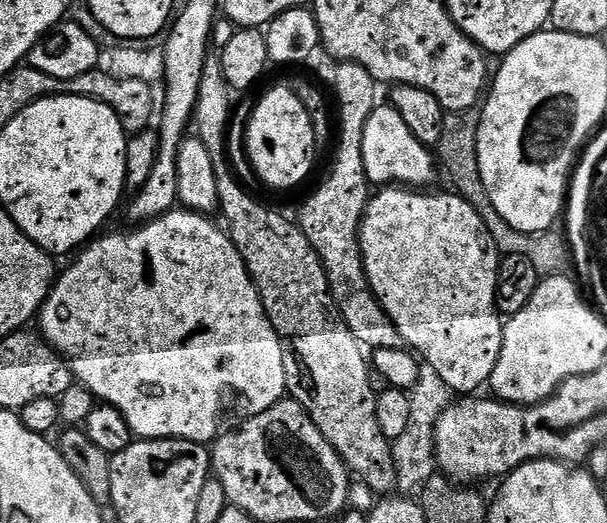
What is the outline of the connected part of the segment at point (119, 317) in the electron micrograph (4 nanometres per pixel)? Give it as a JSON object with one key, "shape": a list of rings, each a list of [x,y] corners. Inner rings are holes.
{"shape":[[[172,210],[156,220],[148,220],[132,227],[135,228],[132,232],[111,232],[108,236],[100,235],[92,239],[74,257],[76,260],[64,272],[62,269],[58,273],[55,283],[51,285],[51,293],[47,295],[47,301],[37,317],[42,339],[67,361],[72,377],[88,388],[96,401],[112,404],[119,410],[125,422],[129,422],[132,433],[144,440],[188,440],[207,446],[220,435],[219,407],[222,406],[227,392],[232,392],[239,399],[239,408],[244,417],[261,414],[288,395],[279,336],[262,308],[259,291],[251,281],[251,275],[237,246],[233,246],[231,237],[211,219],[210,215],[201,212]]]}

